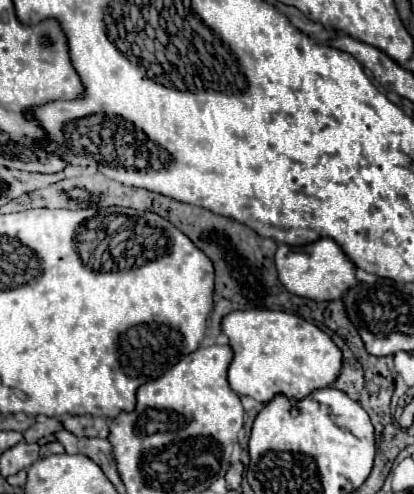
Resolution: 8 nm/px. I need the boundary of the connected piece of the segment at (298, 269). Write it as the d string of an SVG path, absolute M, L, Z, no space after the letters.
M317 239L315 243L303 245L303 247L291 247L291 245L279 245L275 253L275 265L277 265L277 275L279 281L285 285L287 291L307 297L313 301L329 301L329 299L341 299L345 289L349 285L357 283L355 277L355 265L345 257L341 247L329 239Z

